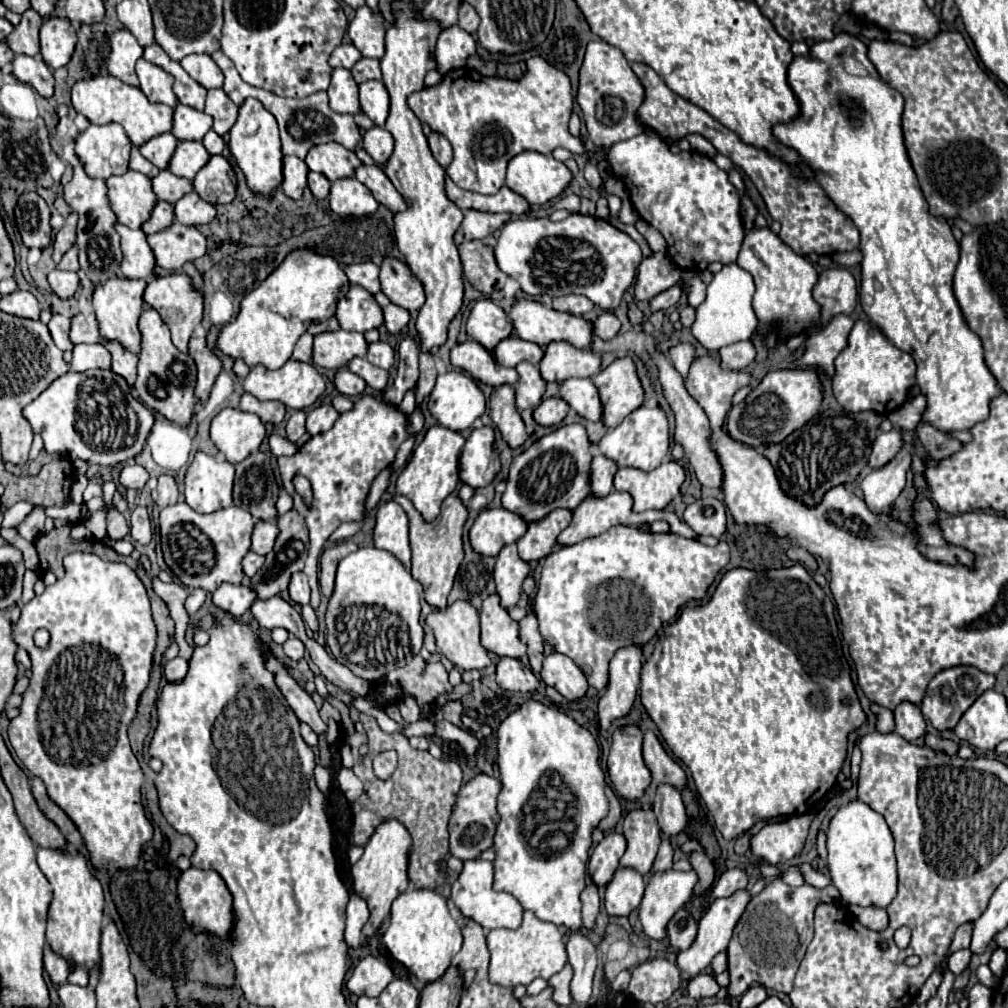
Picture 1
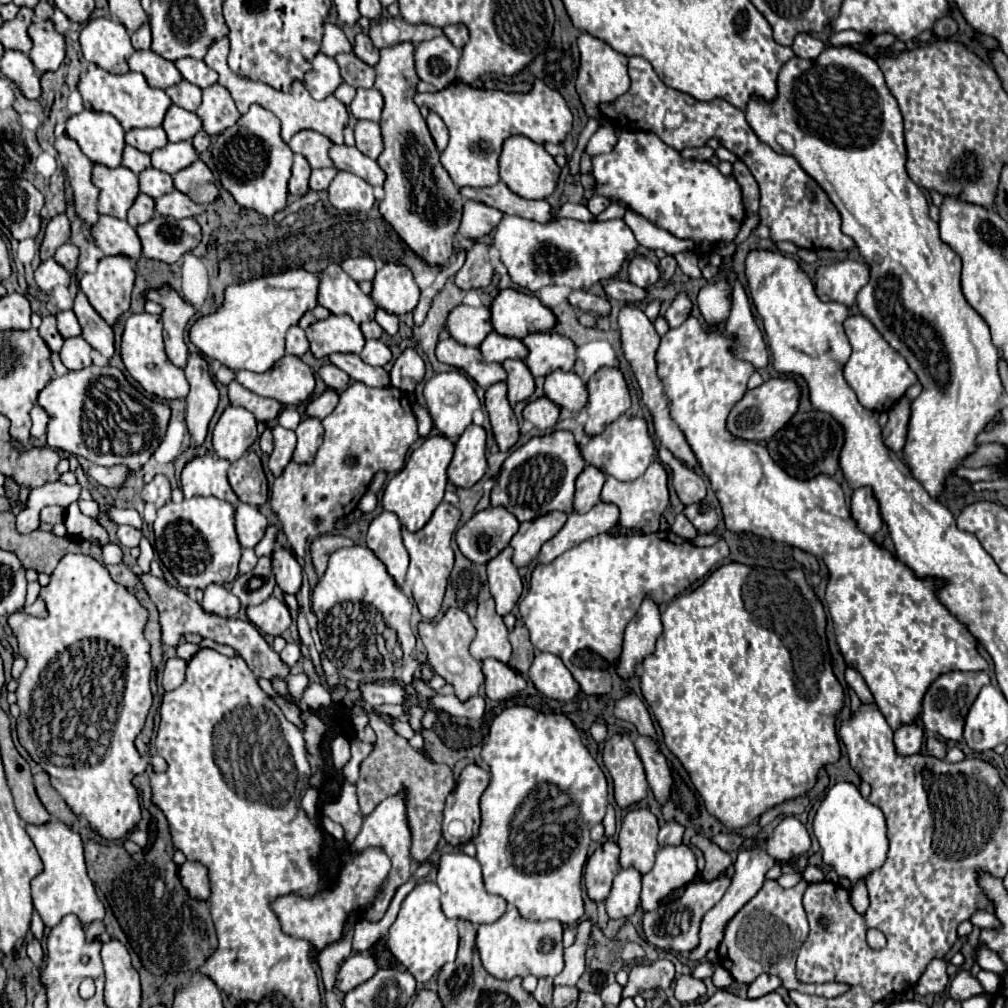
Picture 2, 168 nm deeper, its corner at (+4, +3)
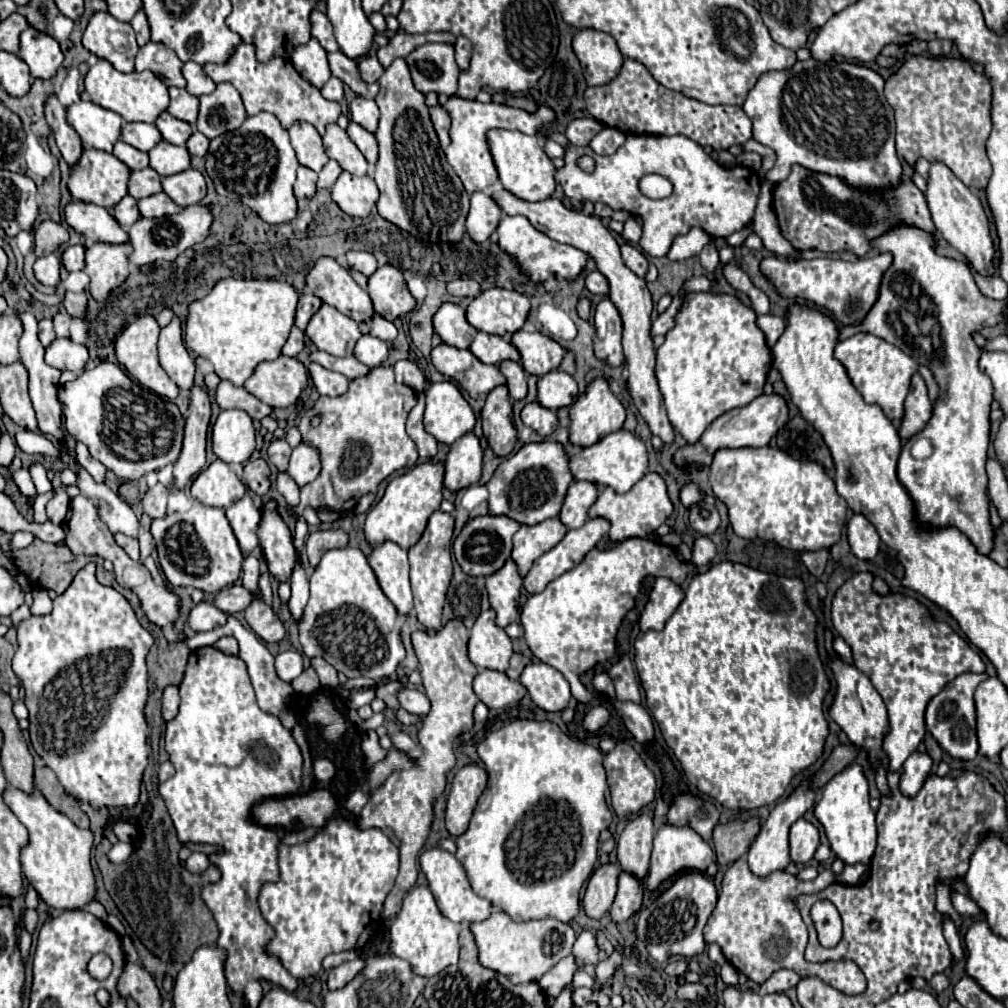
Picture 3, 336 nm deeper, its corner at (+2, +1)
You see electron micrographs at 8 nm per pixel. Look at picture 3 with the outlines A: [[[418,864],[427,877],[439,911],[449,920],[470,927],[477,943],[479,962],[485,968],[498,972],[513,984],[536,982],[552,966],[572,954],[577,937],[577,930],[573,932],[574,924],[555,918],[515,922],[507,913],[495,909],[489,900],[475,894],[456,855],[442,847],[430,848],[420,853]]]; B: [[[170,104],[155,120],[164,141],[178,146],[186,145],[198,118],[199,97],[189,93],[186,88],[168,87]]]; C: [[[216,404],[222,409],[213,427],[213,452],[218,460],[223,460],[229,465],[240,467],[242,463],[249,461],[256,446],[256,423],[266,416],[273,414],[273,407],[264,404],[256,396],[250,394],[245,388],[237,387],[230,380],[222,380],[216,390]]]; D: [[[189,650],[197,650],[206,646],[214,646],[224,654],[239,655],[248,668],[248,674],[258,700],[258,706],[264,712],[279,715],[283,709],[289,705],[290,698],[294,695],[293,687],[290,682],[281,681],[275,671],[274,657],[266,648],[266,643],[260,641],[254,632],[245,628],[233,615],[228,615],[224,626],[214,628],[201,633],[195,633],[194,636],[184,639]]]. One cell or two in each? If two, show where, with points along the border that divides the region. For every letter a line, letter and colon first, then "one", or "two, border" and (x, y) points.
A: two, border (495, 909), (482, 921), (473, 922), (468, 925)
B: two, border (165, 111), (179, 118), (193, 125)
C: two, border (222, 410), (227, 408), (242, 409), (255, 423)
D: two, border (214, 645), (223, 635), (231, 635), (237, 642), (238, 654)

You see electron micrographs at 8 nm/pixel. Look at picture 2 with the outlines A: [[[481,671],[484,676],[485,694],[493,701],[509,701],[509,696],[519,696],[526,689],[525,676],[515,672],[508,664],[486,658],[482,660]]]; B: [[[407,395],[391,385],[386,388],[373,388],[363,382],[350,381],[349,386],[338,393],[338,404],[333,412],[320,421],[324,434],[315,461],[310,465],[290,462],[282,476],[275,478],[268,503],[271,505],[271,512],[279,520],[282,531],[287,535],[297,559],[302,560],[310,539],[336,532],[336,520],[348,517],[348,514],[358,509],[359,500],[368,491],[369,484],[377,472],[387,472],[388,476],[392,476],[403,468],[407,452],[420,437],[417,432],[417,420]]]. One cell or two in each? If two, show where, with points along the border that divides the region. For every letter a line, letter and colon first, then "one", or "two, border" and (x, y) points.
A: one
B: one

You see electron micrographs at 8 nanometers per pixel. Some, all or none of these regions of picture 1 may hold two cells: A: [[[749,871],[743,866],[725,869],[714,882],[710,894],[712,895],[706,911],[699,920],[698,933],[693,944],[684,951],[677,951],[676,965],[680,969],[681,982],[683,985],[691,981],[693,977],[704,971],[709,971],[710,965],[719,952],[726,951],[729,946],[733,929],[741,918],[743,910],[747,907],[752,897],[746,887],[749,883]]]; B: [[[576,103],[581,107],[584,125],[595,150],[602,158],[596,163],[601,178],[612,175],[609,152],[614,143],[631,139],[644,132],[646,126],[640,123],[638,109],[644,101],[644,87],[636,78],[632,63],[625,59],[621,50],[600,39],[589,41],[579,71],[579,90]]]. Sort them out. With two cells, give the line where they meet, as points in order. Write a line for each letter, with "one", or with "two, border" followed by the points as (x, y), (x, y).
A: two, border (745, 890), (739, 889), (728, 896), (711, 900)
B: one

